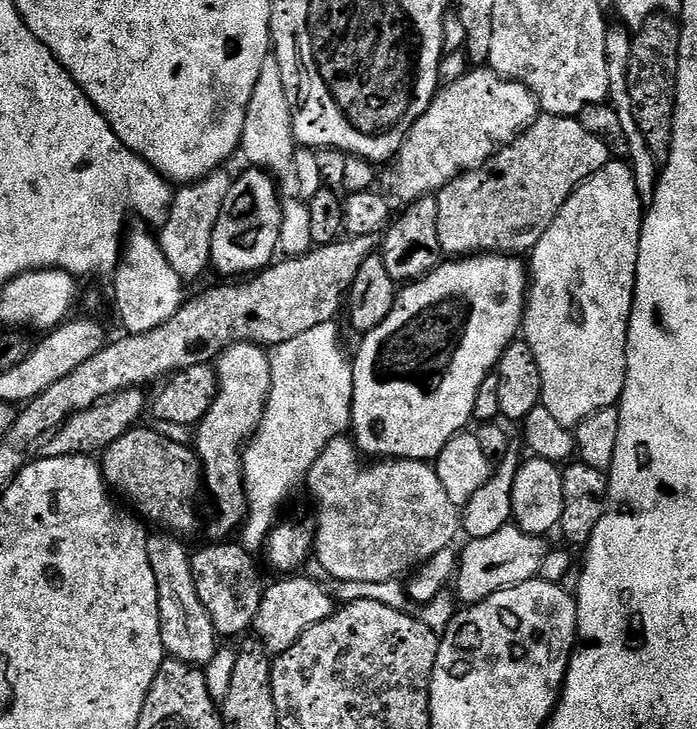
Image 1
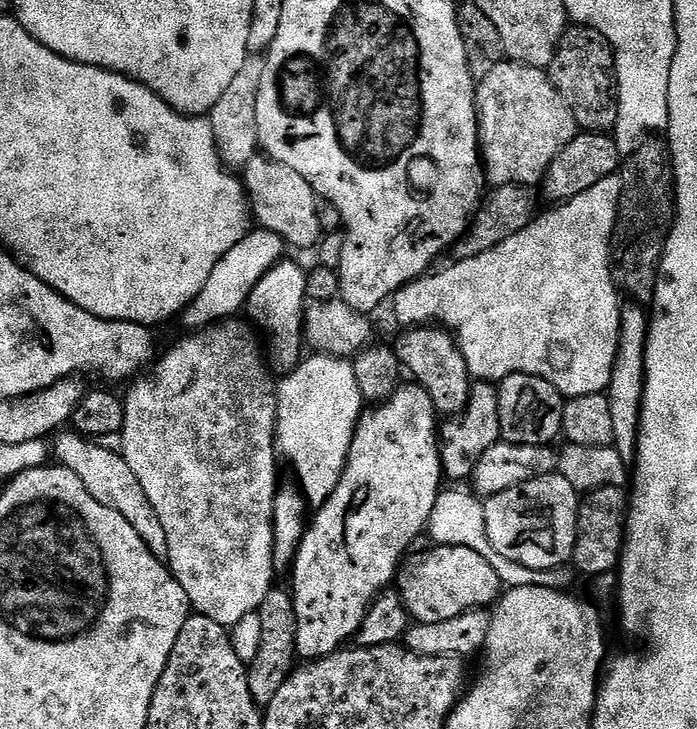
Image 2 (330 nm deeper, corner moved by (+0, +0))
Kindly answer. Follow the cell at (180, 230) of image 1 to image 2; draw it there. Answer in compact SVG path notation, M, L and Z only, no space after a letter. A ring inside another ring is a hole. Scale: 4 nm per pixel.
M260 54L249 55L248 61L242 66L242 70L238 70L238 75L232 79L230 86L222 94L222 98L218 98L218 102L210 113L214 142L220 155L220 162L232 170L244 169L258 155L260 148L260 139L258 138L258 86L263 69L264 56Z

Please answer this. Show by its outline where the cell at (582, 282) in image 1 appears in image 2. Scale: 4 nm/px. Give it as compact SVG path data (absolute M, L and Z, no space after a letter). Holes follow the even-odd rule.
M619 175L602 178L590 190L582 190L574 198L567 202L557 203L548 213L537 215L531 224L525 226L514 238L506 238L494 250L486 250L486 254L478 254L469 260L456 260L449 268L441 272L433 271L431 274L419 276L417 280L411 280L396 291L394 305L396 304L396 320L400 326L415 327L428 326L435 322L437 325L448 329L456 338L456 345L462 350L466 358L466 366L470 374L480 382L499 382L516 372L530 374L538 378L546 378L550 386L554 386L561 396L571 398L573 396L585 396L586 394L607 393L608 383L611 380L611 371L614 370L615 356L618 354L619 322L622 307L622 296L616 284L612 281L612 228L616 225L616 211L620 205L620 178Z

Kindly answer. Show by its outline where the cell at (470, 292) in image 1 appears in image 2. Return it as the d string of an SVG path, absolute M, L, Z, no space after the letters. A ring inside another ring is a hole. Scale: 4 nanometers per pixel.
M404 382L401 383L400 387L396 389L396 392L388 400L368 411L361 415L360 422L356 426L356 433L352 439L350 454L348 455L342 478L338 482L334 494L330 494L330 498L326 503L319 505L317 512L320 513L316 517L313 515L310 523L305 527L304 536L300 540L300 549L290 569L290 575L292 575L290 591L294 602L294 614L296 615L296 655L304 662L321 660L324 656L330 655L331 652L341 651L355 637L372 601L395 581L396 573L405 559L406 553L409 551L407 548L420 535L425 535L428 520L431 518L431 511L434 510L436 499L439 498L442 491L440 480L442 481L444 476L444 468L440 464L438 417L434 402L430 402L430 394L426 394L426 390L422 390L420 385L415 382Z

